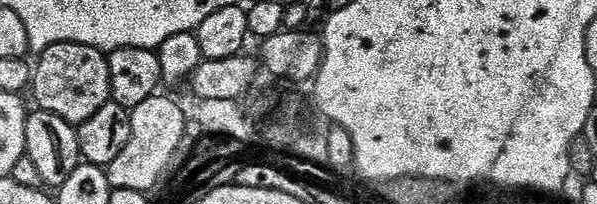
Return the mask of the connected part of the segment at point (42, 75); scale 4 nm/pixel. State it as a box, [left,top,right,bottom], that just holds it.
[32,42,111,126]

